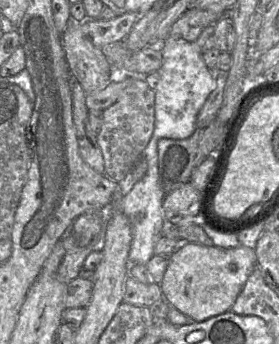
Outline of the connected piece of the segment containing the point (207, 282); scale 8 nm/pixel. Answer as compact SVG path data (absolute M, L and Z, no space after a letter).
M196 243L181 244L169 257L169 264L160 283L163 299L193 321L205 321L231 310L237 291L225 283L226 274L237 268L257 265L255 250L243 245L234 248L205 246Z

